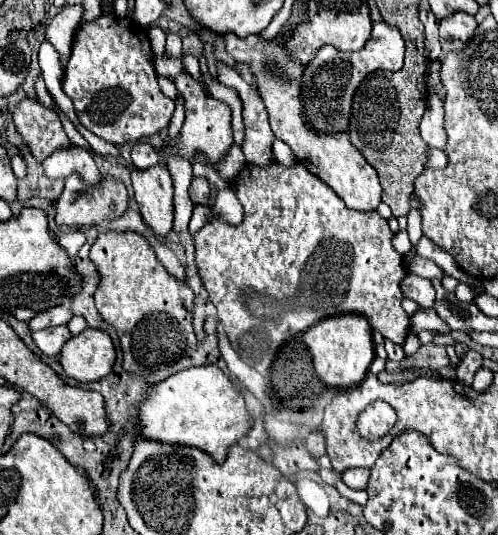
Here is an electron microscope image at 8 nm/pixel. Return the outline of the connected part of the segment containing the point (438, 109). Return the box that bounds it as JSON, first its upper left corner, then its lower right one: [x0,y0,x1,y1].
[421,93,445,148]

